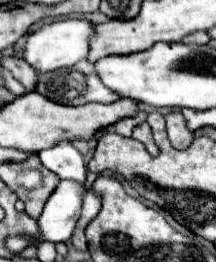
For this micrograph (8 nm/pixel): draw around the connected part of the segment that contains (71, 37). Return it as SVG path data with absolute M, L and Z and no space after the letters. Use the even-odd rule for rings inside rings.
M70 17L70 19L56 21L56 23L48 23L42 29L28 35L28 43L26 43L26 49L24 49L24 59L32 67L38 67L36 71L56 71L56 69L72 67L80 59L88 59L92 35L94 35L94 25L86 19Z

